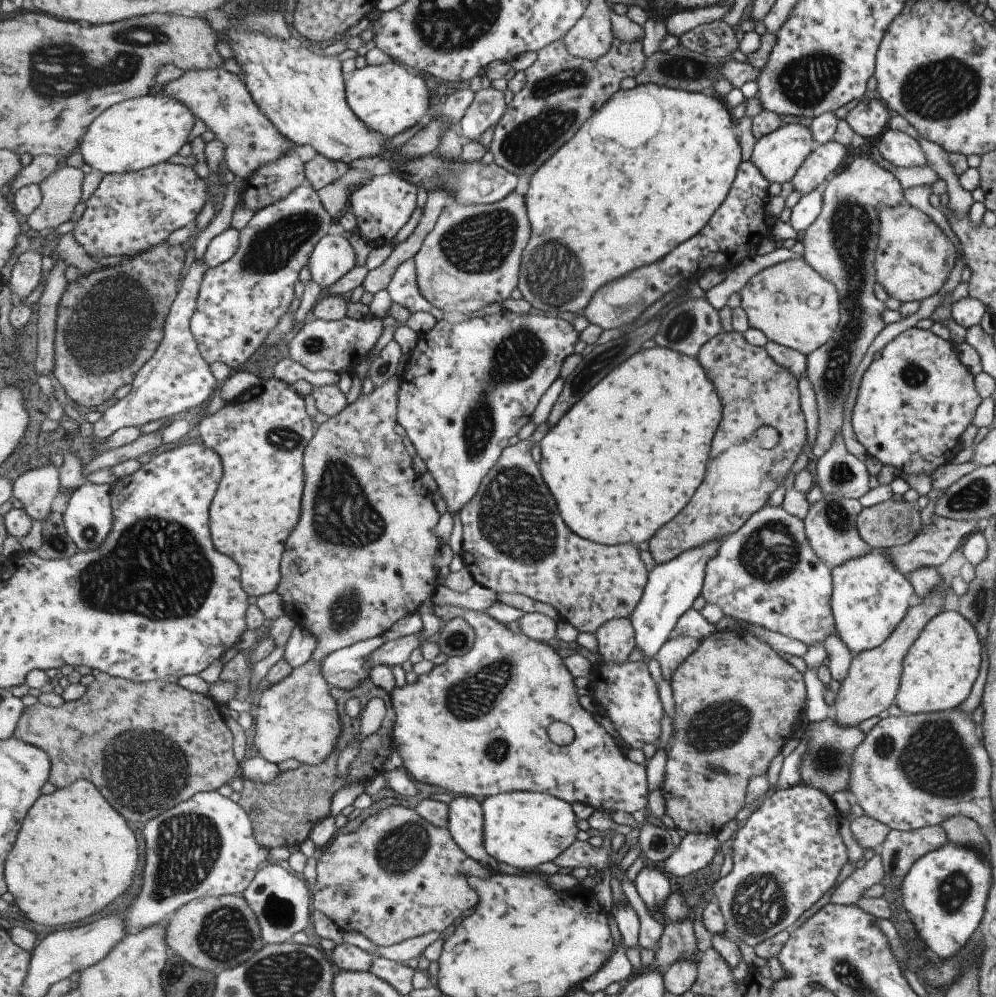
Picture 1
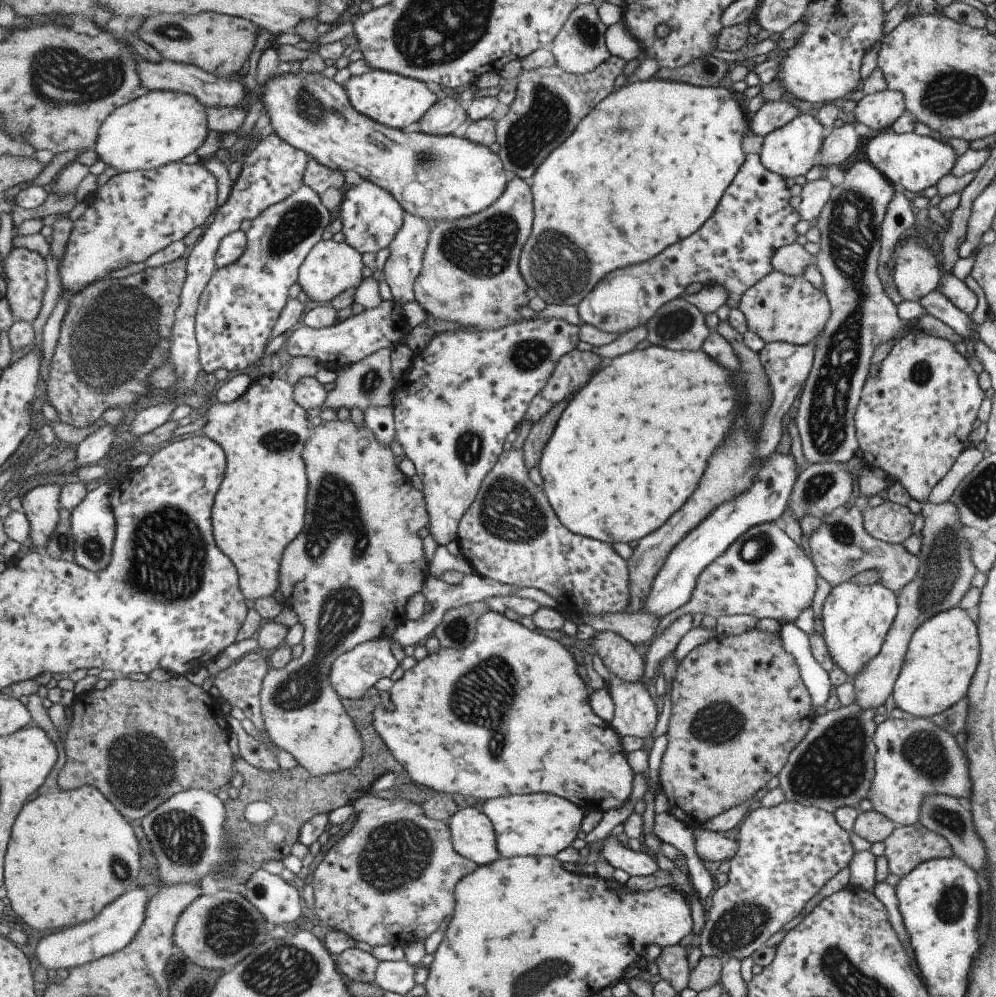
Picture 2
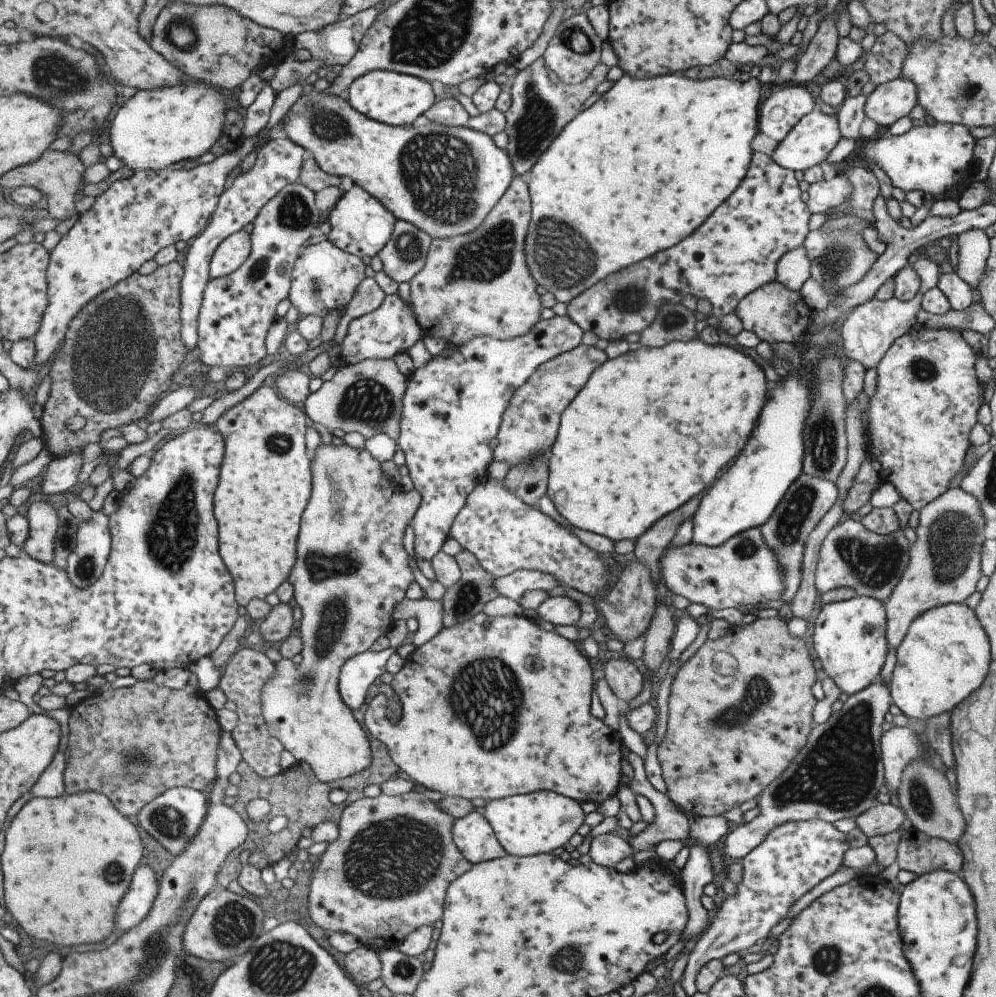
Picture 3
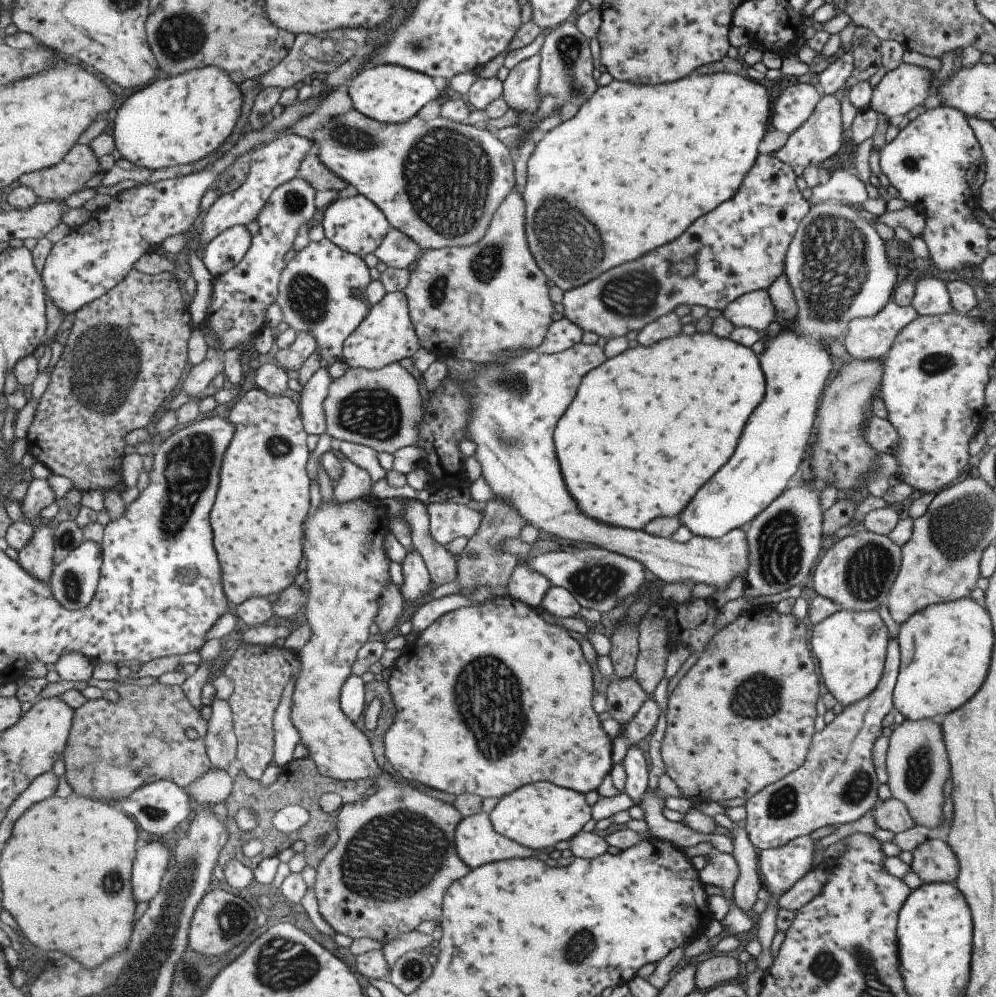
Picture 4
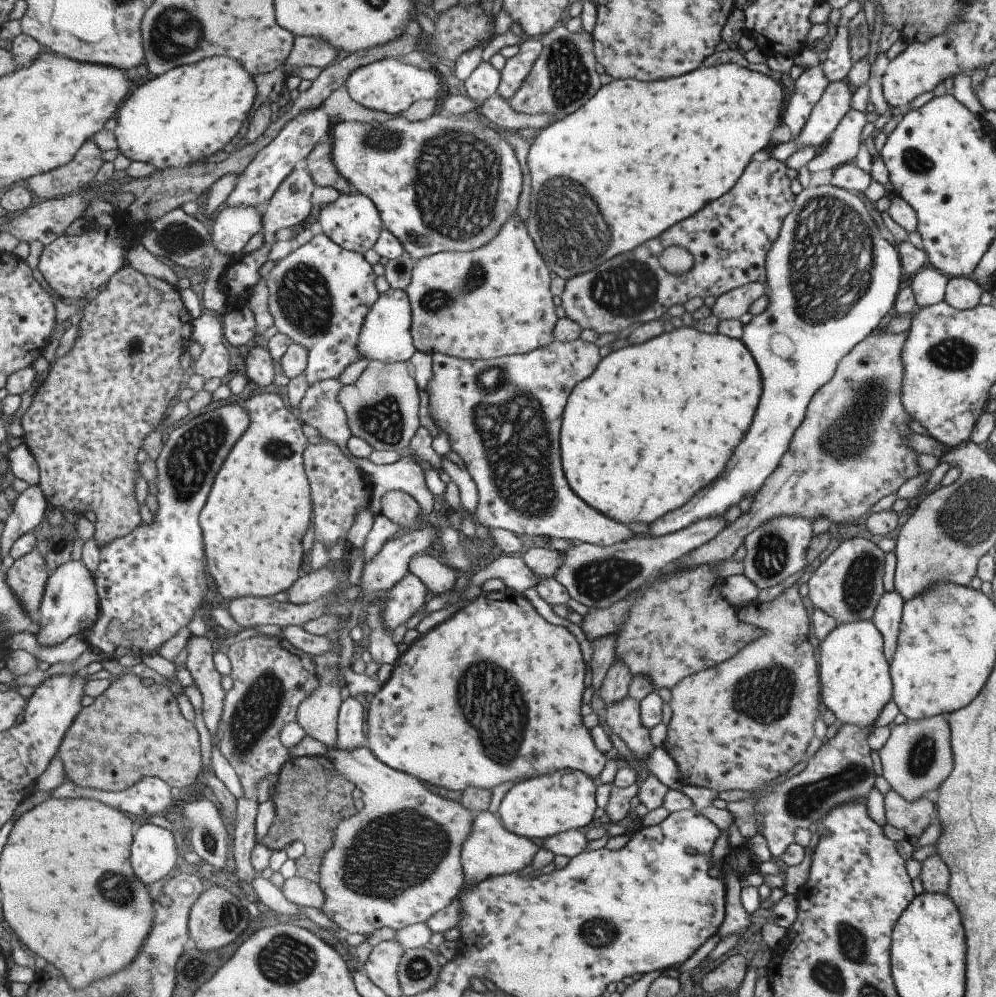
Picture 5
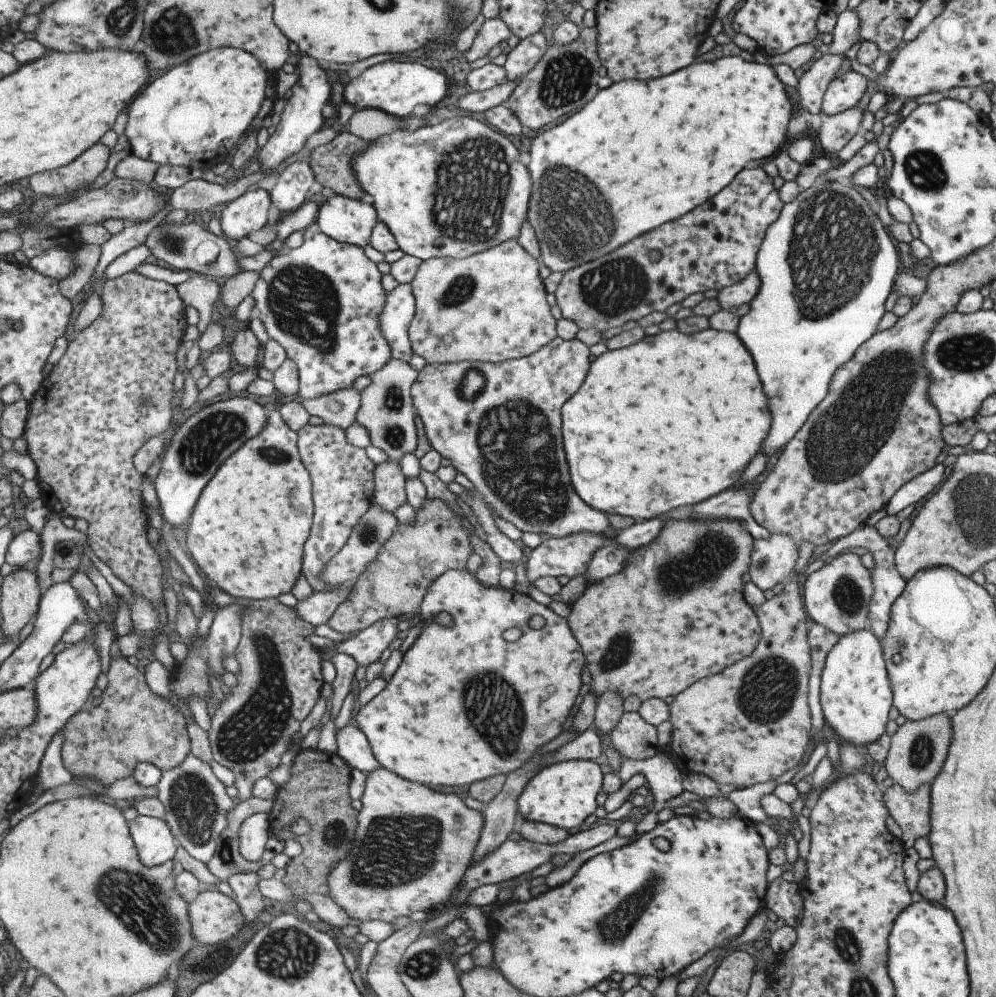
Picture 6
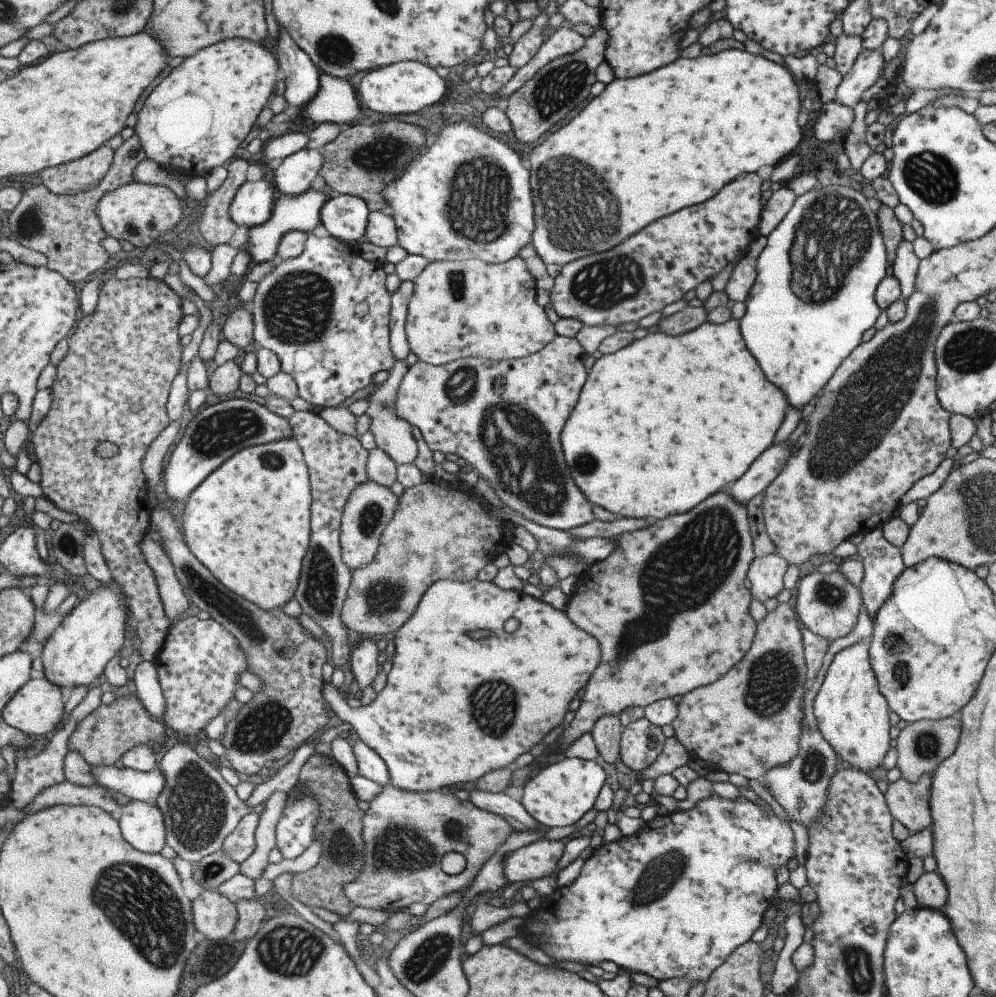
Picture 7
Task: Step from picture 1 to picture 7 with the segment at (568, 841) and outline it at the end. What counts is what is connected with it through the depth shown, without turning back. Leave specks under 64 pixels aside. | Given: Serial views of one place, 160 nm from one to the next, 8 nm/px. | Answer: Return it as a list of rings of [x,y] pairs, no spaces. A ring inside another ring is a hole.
[[[565,756],[539,770],[526,782],[518,796],[539,824],[548,827],[571,826],[593,810],[606,785],[605,782],[607,782],[607,771],[597,761]]]

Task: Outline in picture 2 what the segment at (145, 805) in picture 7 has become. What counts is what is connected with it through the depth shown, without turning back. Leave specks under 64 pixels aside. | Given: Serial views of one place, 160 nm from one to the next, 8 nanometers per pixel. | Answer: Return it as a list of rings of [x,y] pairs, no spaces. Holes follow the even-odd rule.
[[[133,888],[123,894],[116,902],[109,904],[102,912],[84,924],[69,927],[62,932],[49,934],[43,937],[36,947],[36,957],[46,970],[70,970],[73,967],[83,966],[101,960],[105,956],[117,954],[126,948],[143,927],[146,911],[148,910],[147,890]]]

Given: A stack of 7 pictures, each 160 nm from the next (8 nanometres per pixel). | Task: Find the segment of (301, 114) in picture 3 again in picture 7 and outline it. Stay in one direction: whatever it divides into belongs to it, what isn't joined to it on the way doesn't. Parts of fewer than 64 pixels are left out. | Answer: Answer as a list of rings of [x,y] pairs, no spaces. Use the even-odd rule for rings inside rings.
[[[465,122],[454,123],[443,128],[437,133],[437,138],[429,150],[422,151],[420,155],[409,165],[406,173],[401,178],[395,178],[385,190],[384,195],[393,210],[393,218],[398,228],[399,245],[403,246],[410,255],[419,255],[435,261],[464,261],[467,259],[481,259],[488,263],[499,264],[507,262],[519,256],[519,252],[534,239],[536,232],[536,206],[533,206],[533,190],[531,190],[531,172],[525,168],[521,156],[507,146],[505,142],[485,134]]]

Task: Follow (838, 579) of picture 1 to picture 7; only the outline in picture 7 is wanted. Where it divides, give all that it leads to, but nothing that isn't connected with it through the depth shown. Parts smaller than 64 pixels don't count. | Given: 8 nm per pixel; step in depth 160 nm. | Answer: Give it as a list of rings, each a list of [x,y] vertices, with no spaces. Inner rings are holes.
[[[867,641],[857,642],[834,655],[812,703],[815,724],[823,740],[829,744],[837,756],[841,756],[845,764],[861,772],[869,772],[869,770],[881,767],[883,756],[890,747],[890,726],[887,718],[890,708],[881,696],[877,685],[869,664]]]

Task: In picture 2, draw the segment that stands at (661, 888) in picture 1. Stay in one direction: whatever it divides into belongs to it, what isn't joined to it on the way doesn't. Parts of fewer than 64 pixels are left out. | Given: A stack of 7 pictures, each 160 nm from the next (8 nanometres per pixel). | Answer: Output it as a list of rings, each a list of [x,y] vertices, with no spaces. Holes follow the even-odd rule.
[[[608,835],[603,839],[601,854],[609,865],[622,869],[630,877],[645,878],[659,874],[659,866],[653,854],[644,848],[635,852],[629,846],[623,846],[617,836]]]

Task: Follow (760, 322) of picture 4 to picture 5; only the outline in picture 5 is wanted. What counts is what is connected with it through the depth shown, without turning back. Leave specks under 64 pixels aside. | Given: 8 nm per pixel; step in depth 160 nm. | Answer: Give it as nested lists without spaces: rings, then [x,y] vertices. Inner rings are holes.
[[[761,283],[747,284],[729,290],[729,292],[715,298],[713,306],[708,310],[708,314],[715,316],[719,321],[739,320],[743,314],[747,313],[749,306],[764,293],[766,293],[765,286]]]

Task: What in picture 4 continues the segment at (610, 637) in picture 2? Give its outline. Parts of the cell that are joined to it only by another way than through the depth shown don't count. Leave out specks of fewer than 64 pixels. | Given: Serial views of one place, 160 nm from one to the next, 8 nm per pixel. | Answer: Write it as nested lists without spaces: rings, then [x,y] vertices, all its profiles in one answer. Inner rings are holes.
[[[635,676],[628,679],[610,678],[605,710],[611,718],[628,726],[648,698],[648,694]]]

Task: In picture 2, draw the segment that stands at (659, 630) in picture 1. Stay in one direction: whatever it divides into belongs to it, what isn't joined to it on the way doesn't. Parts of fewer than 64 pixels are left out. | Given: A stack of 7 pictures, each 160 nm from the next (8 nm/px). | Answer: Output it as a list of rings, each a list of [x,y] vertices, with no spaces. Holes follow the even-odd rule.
[[[769,454],[757,474],[753,476],[753,482],[749,490],[743,490],[737,498],[727,500],[725,504],[717,506],[715,510],[696,529],[693,529],[668,555],[663,569],[652,582],[649,598],[643,606],[644,612],[651,612],[659,618],[681,608],[697,582],[697,576],[701,570],[720,556],[747,528],[767,523],[778,522],[781,514],[789,502],[789,496],[793,490],[795,478],[795,462],[790,454]]]

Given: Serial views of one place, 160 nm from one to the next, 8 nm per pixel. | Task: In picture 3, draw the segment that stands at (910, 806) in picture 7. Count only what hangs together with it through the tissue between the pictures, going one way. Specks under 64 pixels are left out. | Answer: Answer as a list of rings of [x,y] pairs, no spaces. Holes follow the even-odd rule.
[[[877,803],[854,818],[857,828],[867,837],[886,835],[899,828],[904,812],[891,803]]]

